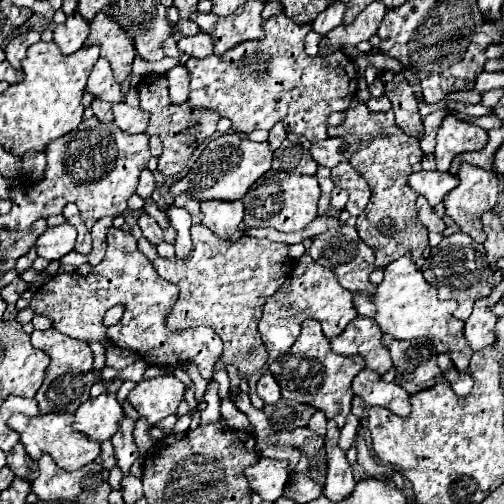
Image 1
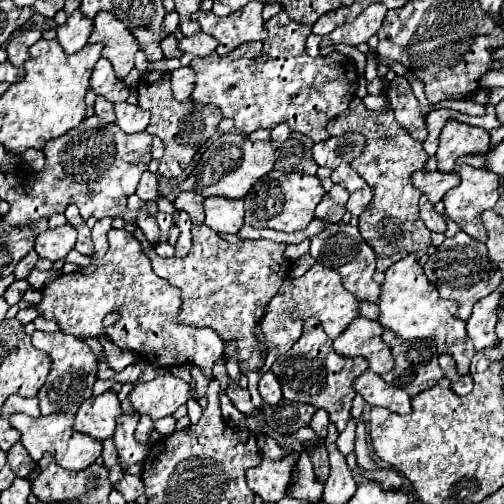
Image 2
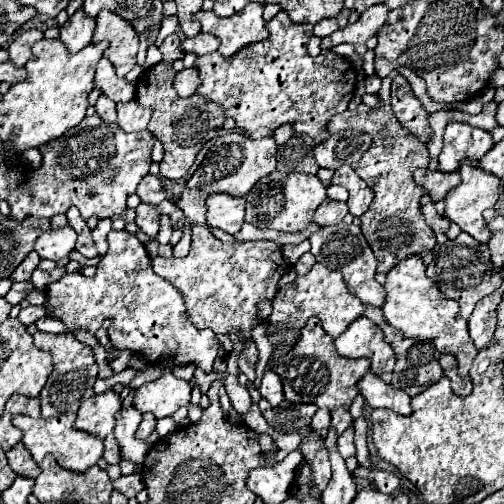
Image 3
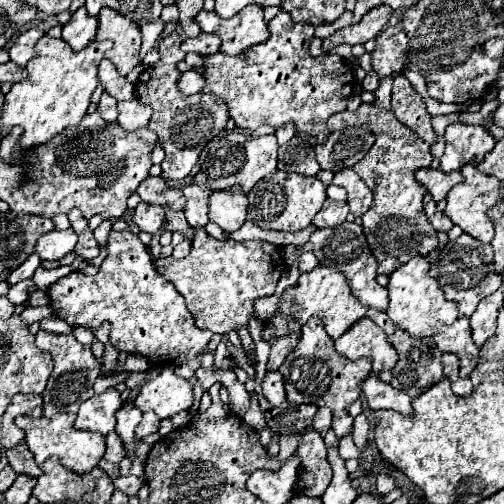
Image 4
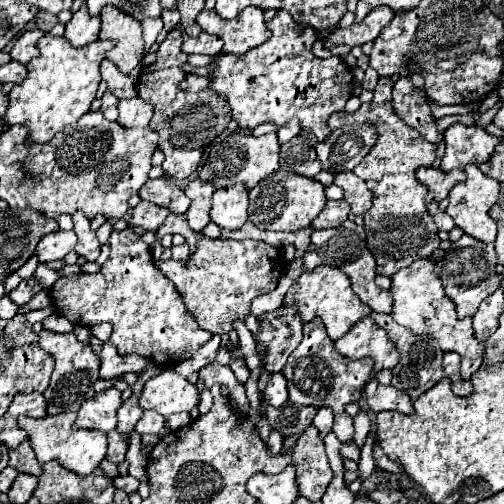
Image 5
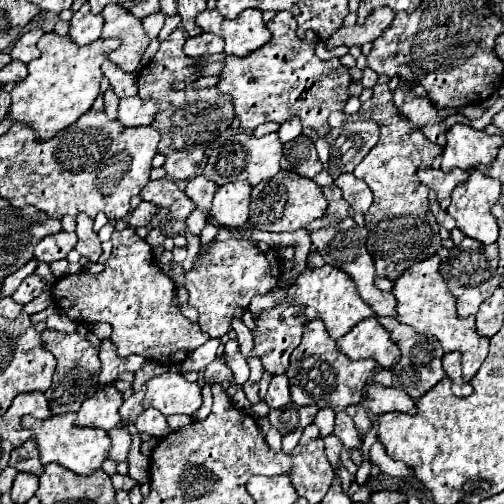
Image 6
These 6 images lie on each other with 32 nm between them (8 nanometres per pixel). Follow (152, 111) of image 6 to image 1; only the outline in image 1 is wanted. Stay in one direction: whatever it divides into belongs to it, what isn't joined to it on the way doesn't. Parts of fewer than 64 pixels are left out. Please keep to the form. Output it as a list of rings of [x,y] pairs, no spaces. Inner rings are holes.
[[[120,102],[120,104],[114,104],[112,106],[112,112],[114,112],[114,124],[128,132],[128,134],[140,134],[146,130],[148,126],[148,112],[140,110],[140,108],[132,108],[128,106],[126,102]]]

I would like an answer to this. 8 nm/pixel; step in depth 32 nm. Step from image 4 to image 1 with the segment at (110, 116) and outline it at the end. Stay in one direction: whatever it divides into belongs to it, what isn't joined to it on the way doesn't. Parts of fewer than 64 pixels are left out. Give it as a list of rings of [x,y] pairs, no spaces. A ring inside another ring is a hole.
[[[96,98],[92,102],[92,110],[94,110],[94,116],[100,118],[100,122],[112,122],[114,120],[114,114],[112,114],[112,104]]]

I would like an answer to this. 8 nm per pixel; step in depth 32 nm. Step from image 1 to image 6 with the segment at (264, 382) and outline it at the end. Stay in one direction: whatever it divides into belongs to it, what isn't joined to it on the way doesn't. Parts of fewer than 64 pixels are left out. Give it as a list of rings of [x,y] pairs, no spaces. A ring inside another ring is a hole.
[[[280,374],[280,376],[272,376],[268,394],[266,394],[266,404],[270,408],[284,408],[286,404],[290,404],[290,386],[288,386],[288,376]]]

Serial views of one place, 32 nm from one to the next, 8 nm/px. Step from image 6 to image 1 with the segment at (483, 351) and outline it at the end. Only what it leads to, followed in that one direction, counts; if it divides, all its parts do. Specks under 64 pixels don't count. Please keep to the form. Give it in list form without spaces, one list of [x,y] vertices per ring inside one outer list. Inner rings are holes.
[[[402,256],[400,260],[392,262],[384,270],[384,280],[378,284],[378,292],[372,300],[378,308],[376,312],[376,322],[382,328],[384,334],[392,334],[400,340],[416,340],[416,338],[430,338],[434,340],[434,346],[438,352],[450,354],[452,362],[456,364],[458,372],[466,372],[470,358],[472,358],[472,348],[468,340],[464,338],[464,322],[454,318],[456,310],[456,300],[438,300],[438,292],[434,286],[430,286],[418,266],[414,264],[412,256]]]

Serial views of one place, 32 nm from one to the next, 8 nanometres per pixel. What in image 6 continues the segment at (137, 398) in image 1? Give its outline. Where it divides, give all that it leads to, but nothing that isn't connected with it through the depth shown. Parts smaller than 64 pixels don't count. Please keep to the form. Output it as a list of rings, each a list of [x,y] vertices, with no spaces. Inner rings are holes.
[[[166,372],[148,380],[144,408],[156,408],[164,416],[188,414],[194,416],[202,406],[202,386],[188,382],[182,374]]]

